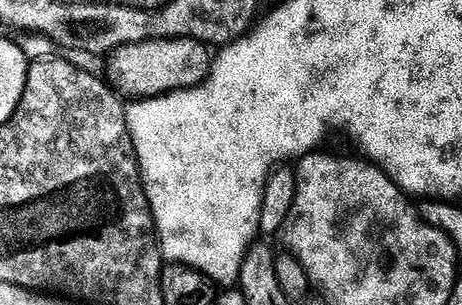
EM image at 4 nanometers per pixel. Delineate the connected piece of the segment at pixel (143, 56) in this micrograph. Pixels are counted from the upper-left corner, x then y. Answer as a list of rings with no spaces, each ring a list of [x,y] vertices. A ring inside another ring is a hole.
[[[148,37],[140,42],[127,42],[114,49],[106,63],[107,82],[121,96],[132,95],[131,98],[157,98],[169,91],[181,90],[183,87],[198,86],[209,75],[212,62],[211,52],[205,44],[194,39],[177,37],[178,39],[162,39],[163,37]]]

